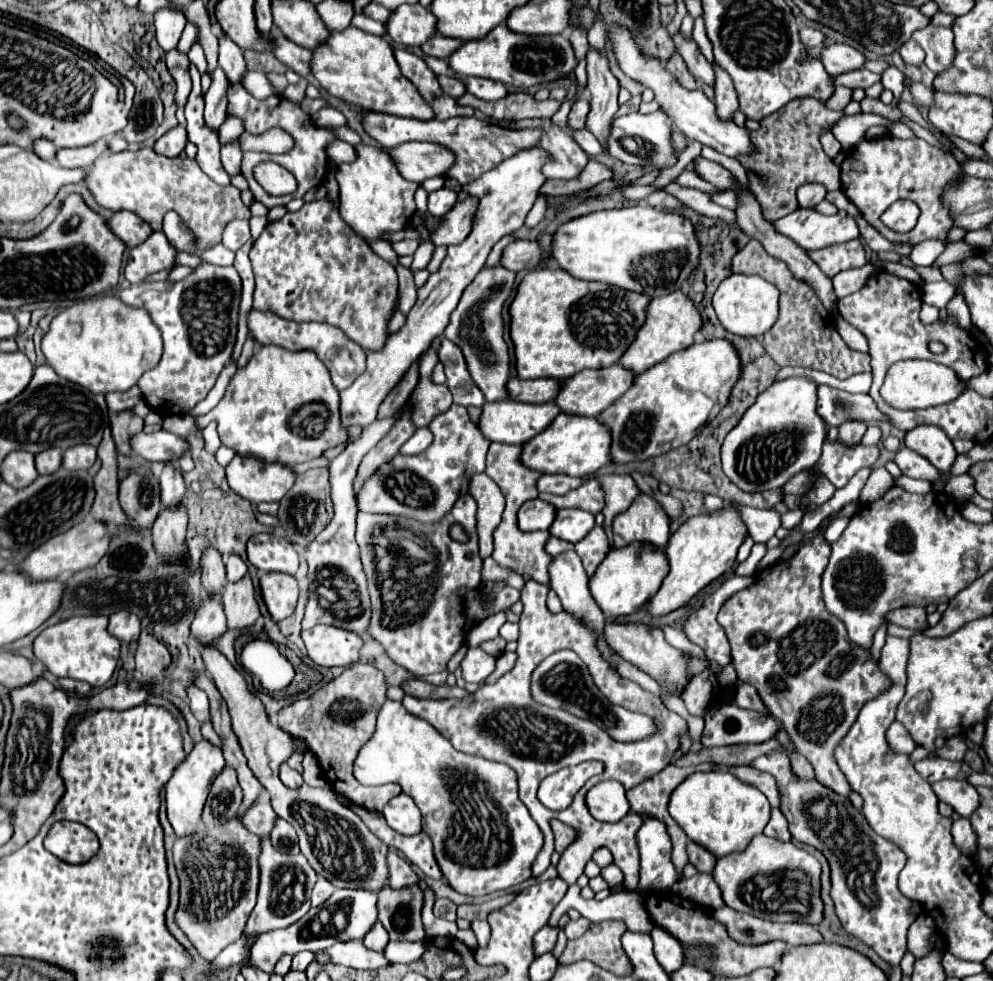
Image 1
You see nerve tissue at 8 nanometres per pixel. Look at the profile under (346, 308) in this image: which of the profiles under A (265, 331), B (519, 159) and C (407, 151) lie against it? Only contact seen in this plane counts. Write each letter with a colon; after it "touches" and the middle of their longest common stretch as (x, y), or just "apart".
A: touches (314, 321)
B: touches (382, 346)
C: apart

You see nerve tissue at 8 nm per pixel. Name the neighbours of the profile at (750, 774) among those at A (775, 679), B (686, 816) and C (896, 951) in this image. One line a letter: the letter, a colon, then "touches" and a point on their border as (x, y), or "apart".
A: apart
B: touches (750, 784)
C: touches (773, 778)

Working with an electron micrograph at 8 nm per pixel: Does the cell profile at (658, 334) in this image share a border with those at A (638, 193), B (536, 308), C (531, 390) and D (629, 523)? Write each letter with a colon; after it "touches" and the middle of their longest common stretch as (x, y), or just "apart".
A: apart
B: touches (638, 330)
C: apart
D: apart

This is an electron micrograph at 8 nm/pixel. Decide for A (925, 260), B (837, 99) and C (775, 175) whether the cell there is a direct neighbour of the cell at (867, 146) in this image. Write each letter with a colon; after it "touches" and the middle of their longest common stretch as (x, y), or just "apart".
A: touches (930, 239)
B: apart
C: touches (839, 179)

